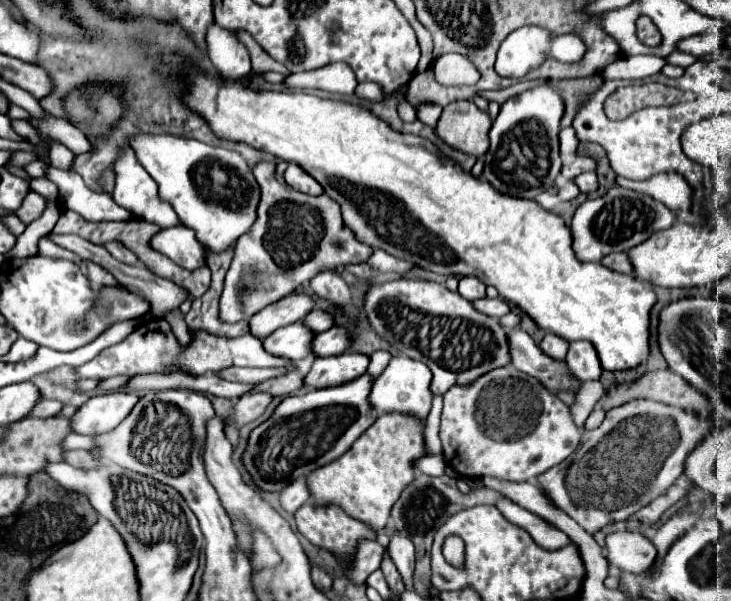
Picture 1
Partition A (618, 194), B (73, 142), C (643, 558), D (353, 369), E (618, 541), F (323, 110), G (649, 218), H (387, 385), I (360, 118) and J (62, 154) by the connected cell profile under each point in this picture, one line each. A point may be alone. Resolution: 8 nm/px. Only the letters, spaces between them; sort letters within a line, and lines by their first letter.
A G
B
C E
D
F I
H
J

